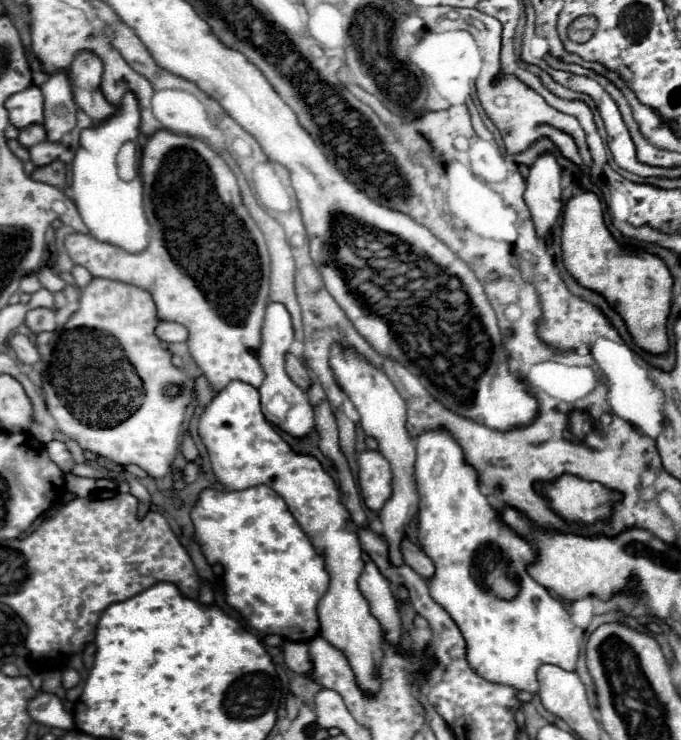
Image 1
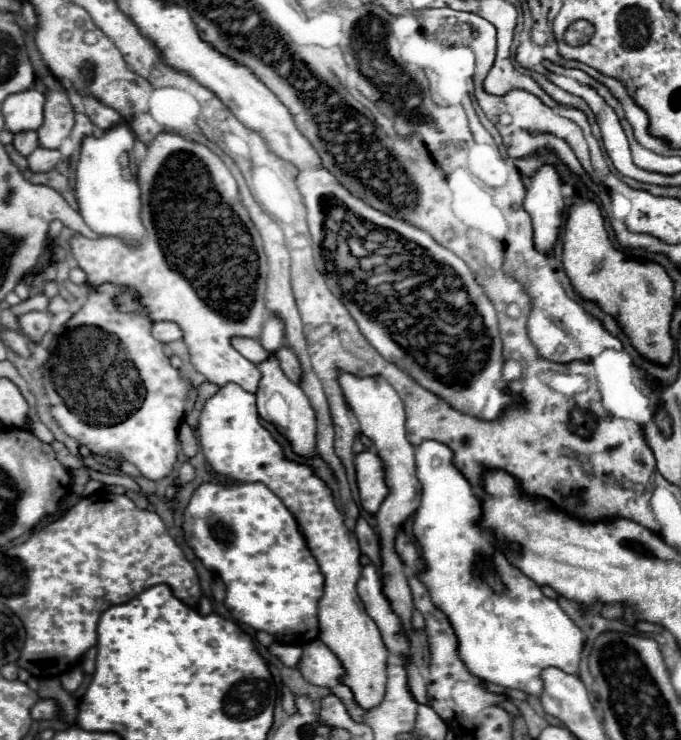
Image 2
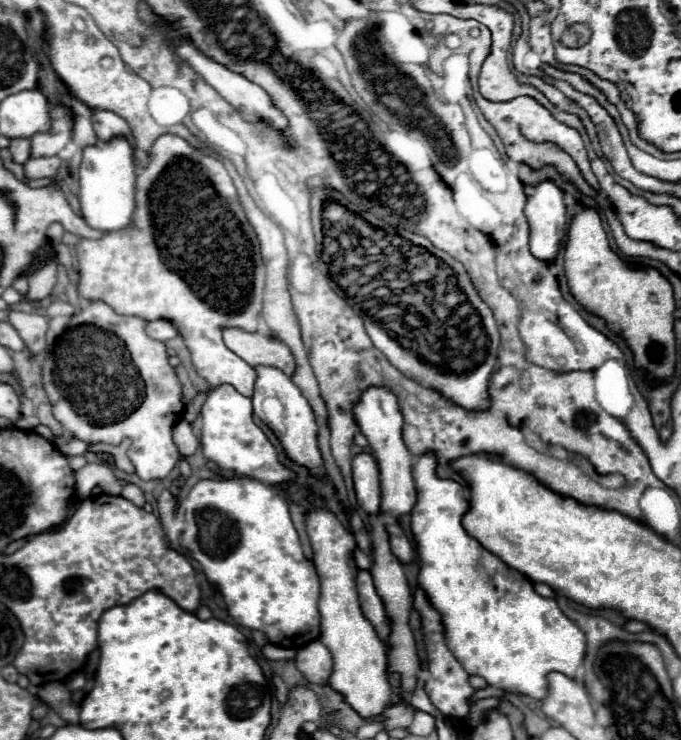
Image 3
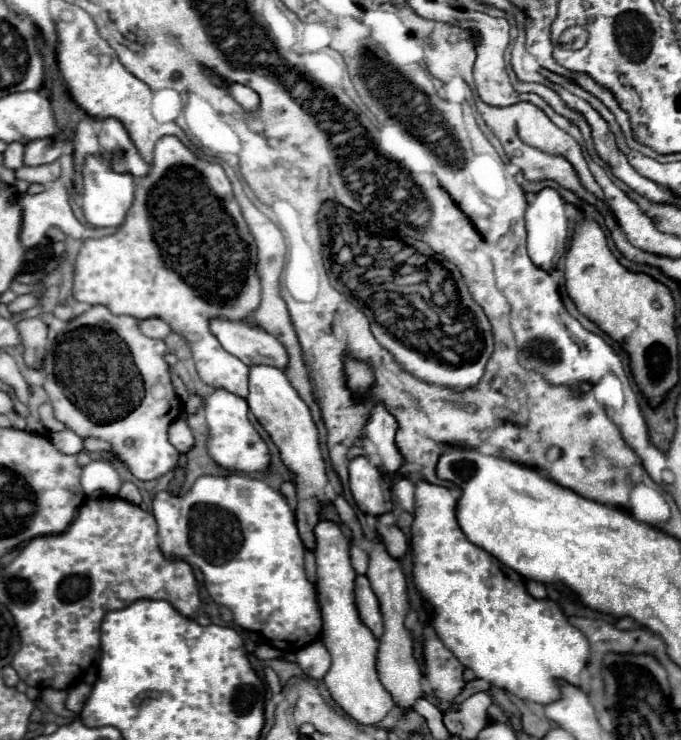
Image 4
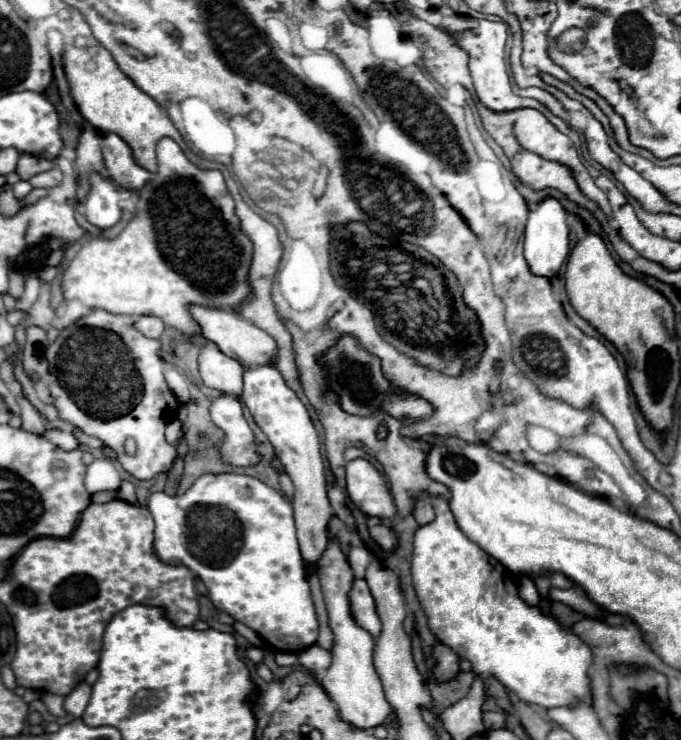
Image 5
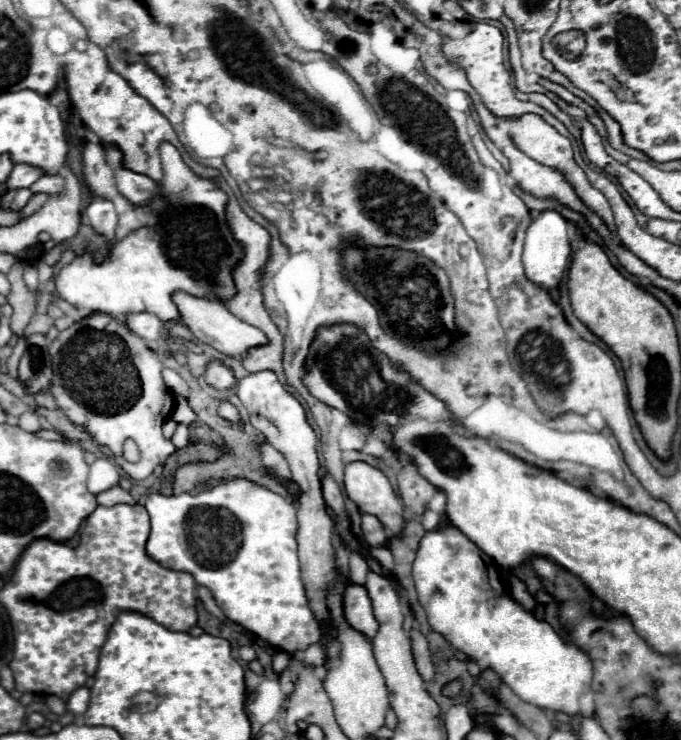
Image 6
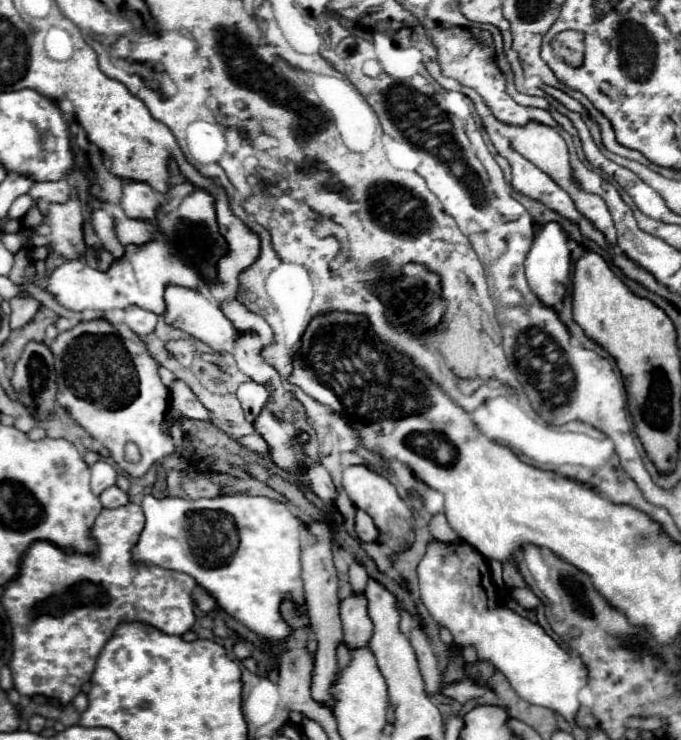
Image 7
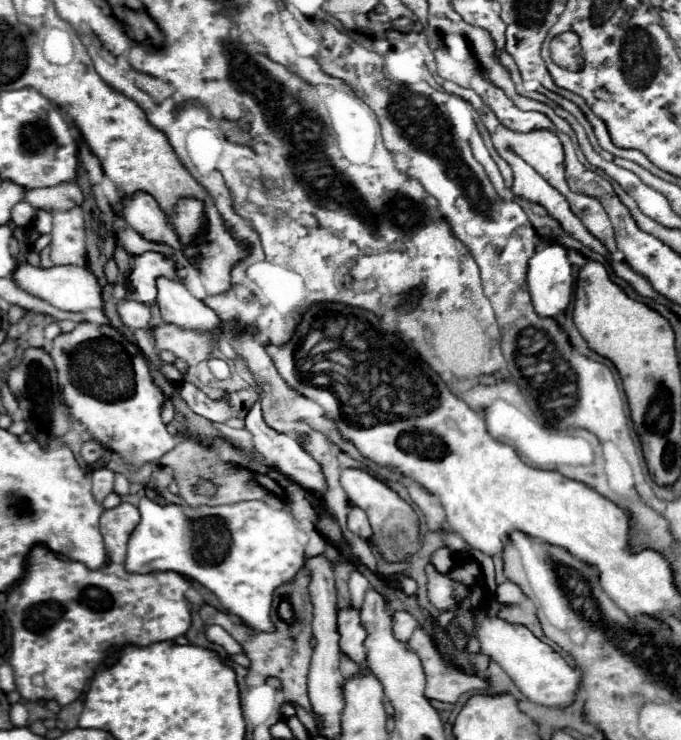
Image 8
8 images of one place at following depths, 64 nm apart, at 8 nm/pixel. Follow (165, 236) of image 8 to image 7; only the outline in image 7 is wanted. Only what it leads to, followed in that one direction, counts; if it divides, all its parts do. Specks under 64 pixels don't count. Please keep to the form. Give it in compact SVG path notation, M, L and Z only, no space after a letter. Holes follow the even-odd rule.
M122 180L122 206L130 218L148 220L154 224L162 200L164 196L160 192L154 192L150 184L136 180Z

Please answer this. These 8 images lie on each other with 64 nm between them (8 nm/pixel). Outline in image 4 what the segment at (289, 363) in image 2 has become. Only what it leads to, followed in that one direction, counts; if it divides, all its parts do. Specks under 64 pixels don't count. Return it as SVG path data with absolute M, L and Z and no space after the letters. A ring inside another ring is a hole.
M222 318L212 320L210 328L220 340L220 344L224 346L224 350L240 358L246 366L266 364L266 366L286 370L288 352L278 342L278 338L268 334L266 330L244 322L230 322Z

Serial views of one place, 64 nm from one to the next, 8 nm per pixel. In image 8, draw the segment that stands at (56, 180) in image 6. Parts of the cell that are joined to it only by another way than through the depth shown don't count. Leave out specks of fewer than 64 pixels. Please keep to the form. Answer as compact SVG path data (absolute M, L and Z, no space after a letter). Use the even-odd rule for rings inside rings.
M62 182L50 188L28 190L24 200L36 210L70 210L76 204L82 204L82 190L76 182Z

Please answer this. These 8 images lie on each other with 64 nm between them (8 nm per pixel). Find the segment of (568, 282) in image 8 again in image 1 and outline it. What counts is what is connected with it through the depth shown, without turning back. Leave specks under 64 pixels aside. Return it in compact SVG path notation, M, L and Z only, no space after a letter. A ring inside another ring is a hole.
M542 152L530 166L524 200L530 208L536 232L544 238L562 212L560 166L550 152Z

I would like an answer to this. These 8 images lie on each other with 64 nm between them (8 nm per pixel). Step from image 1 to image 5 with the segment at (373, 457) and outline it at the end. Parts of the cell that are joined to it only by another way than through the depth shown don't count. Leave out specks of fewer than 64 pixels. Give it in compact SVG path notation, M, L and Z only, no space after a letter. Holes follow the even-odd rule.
M356 458L346 464L346 484L350 500L368 516L392 520L396 508L392 496L386 490L382 474L364 458Z

